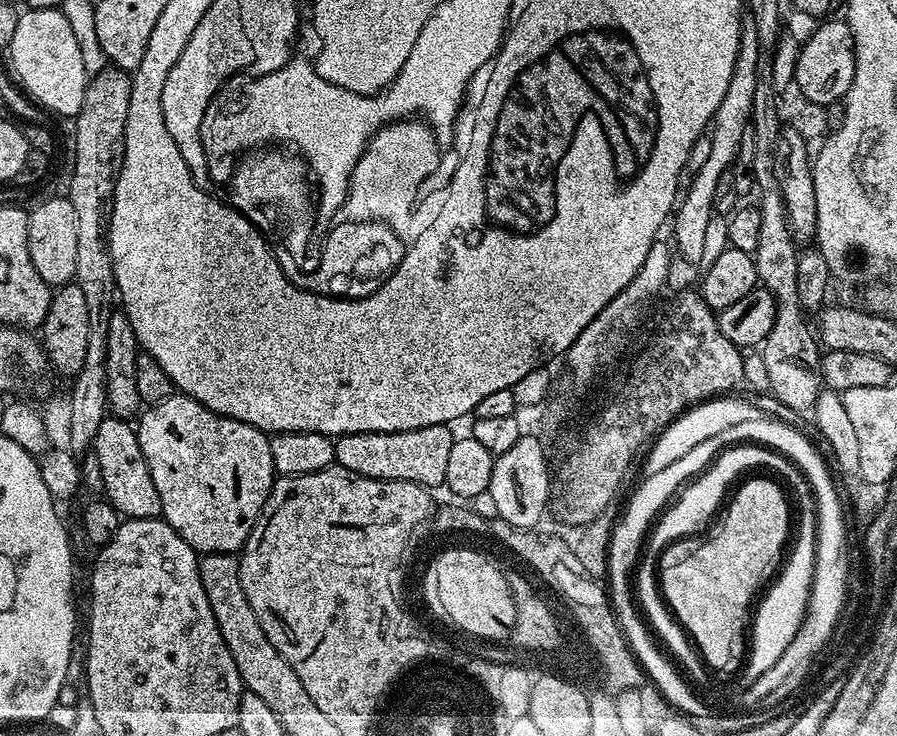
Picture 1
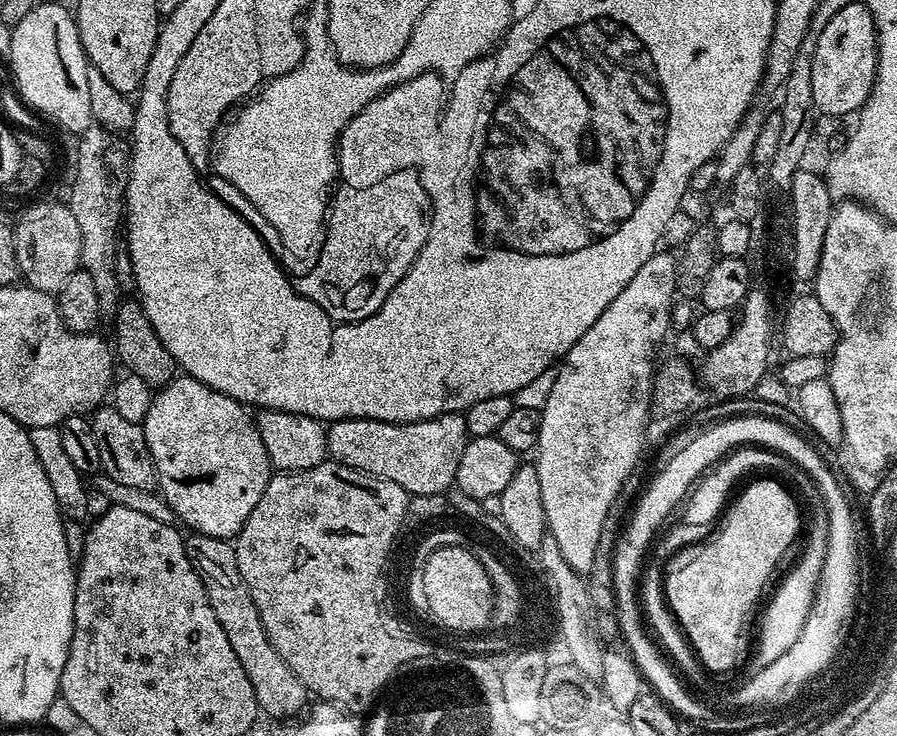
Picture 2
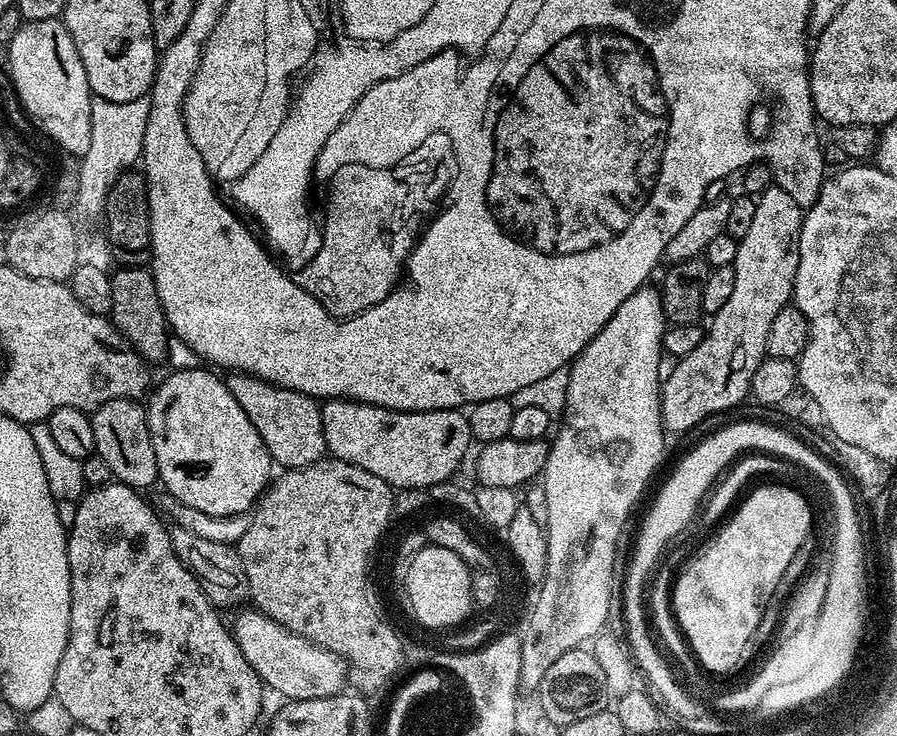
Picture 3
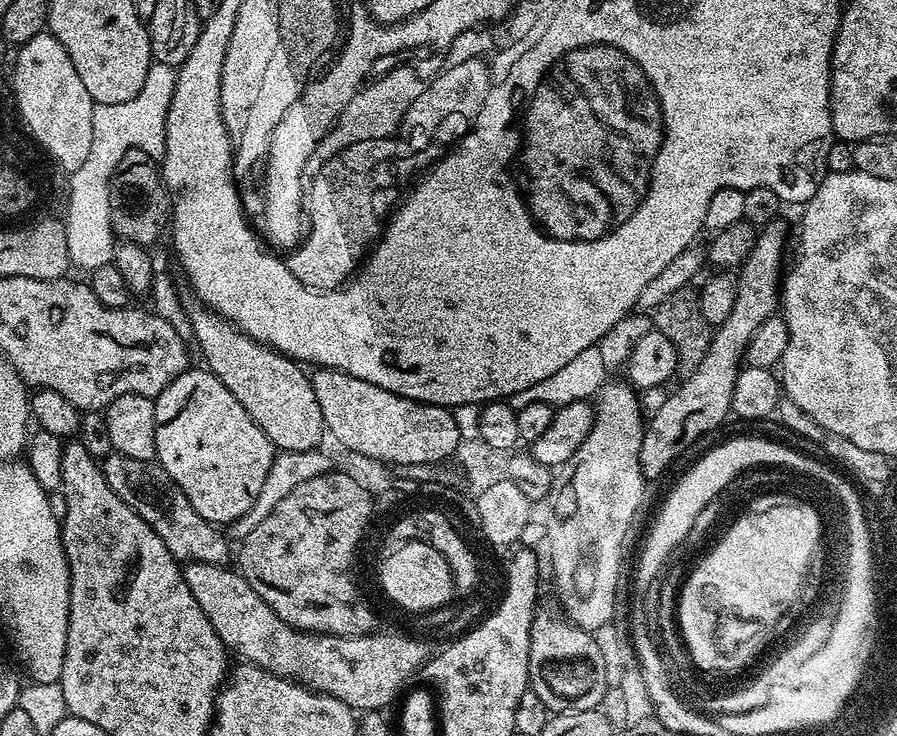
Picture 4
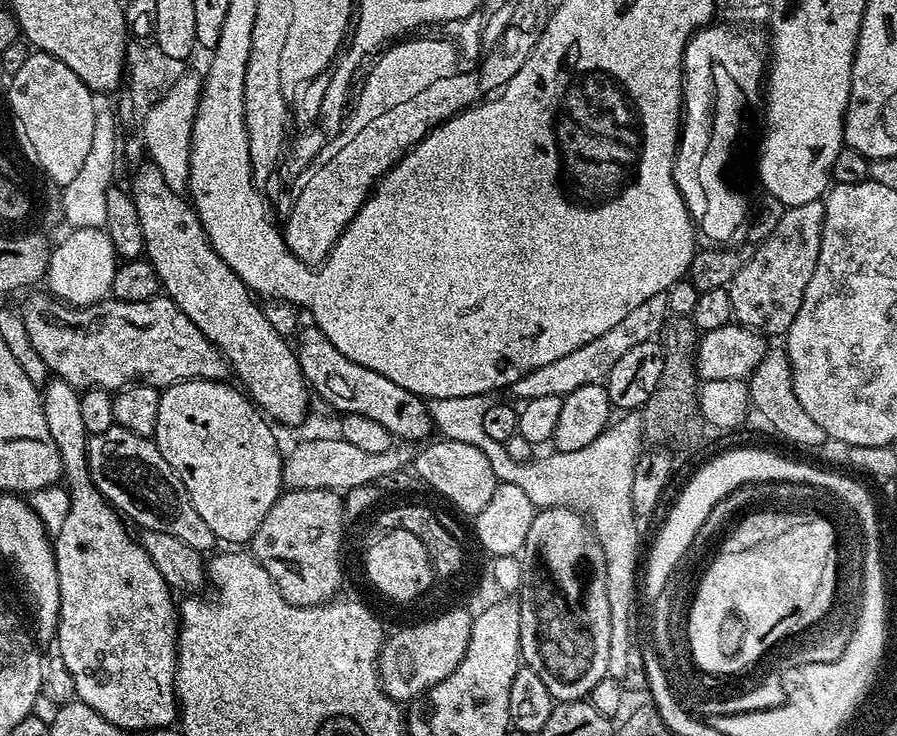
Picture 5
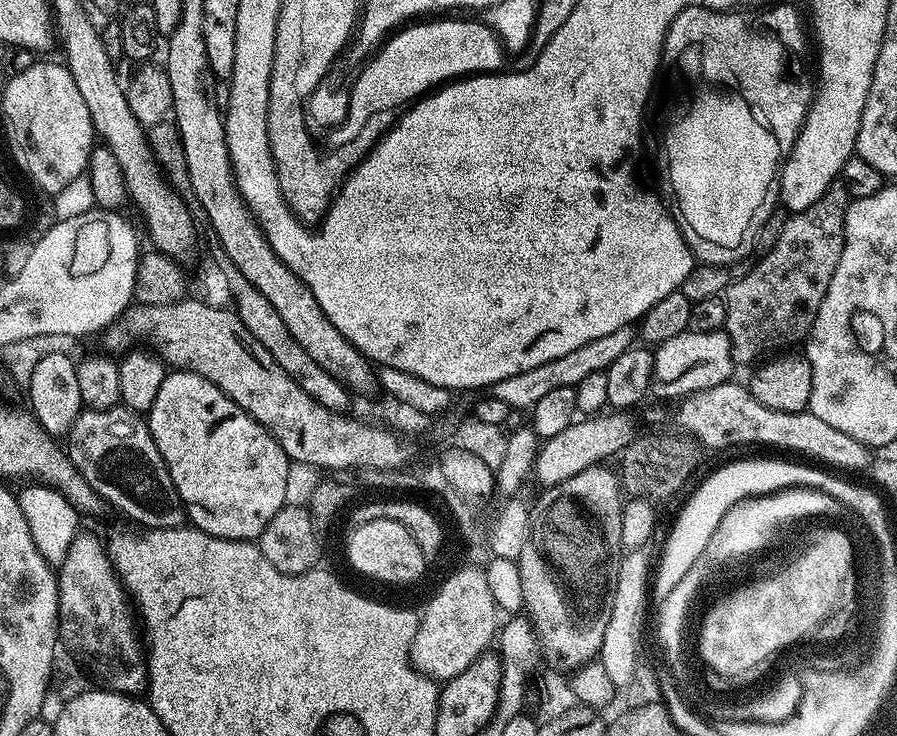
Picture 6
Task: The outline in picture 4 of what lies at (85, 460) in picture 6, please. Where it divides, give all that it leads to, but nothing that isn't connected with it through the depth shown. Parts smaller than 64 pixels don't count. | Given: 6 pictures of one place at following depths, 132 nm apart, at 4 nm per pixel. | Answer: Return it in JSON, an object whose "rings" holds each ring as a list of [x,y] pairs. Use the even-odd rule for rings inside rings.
{"rings":[[[112,451],[102,462],[106,482],[110,482],[110,490],[118,494],[166,542],[166,550],[175,560],[181,562],[204,562],[206,564],[227,565],[228,544],[230,540],[217,525],[212,524],[194,506],[190,506],[190,498],[182,494],[182,490],[166,474],[166,470],[156,460],[139,460],[126,458],[122,454]]]}

